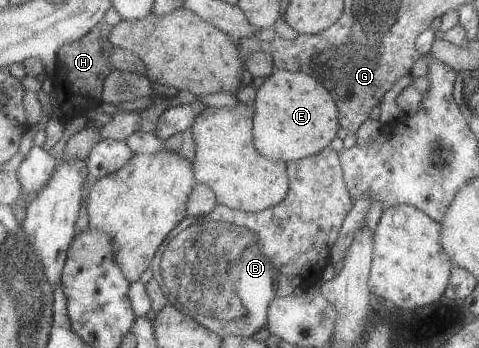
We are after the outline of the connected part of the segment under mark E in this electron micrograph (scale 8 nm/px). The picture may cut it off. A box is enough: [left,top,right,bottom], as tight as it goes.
[255,69,339,162]

